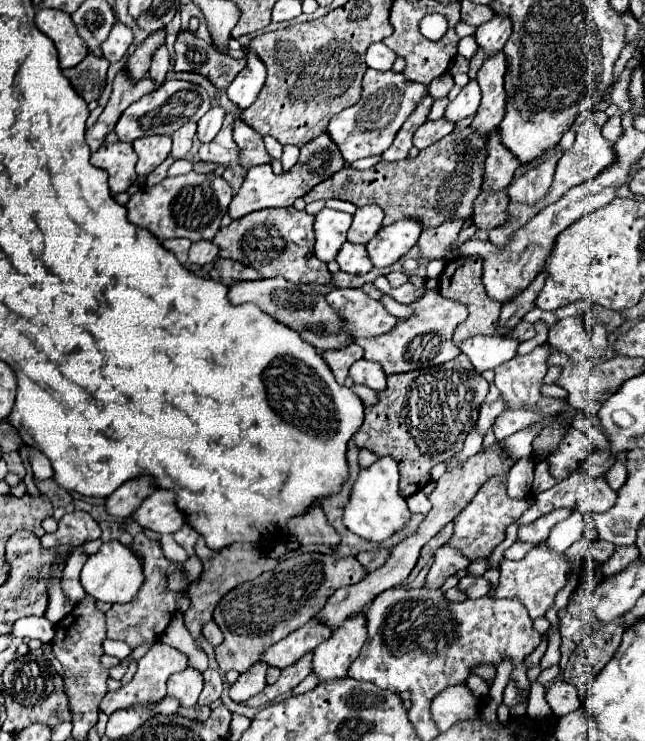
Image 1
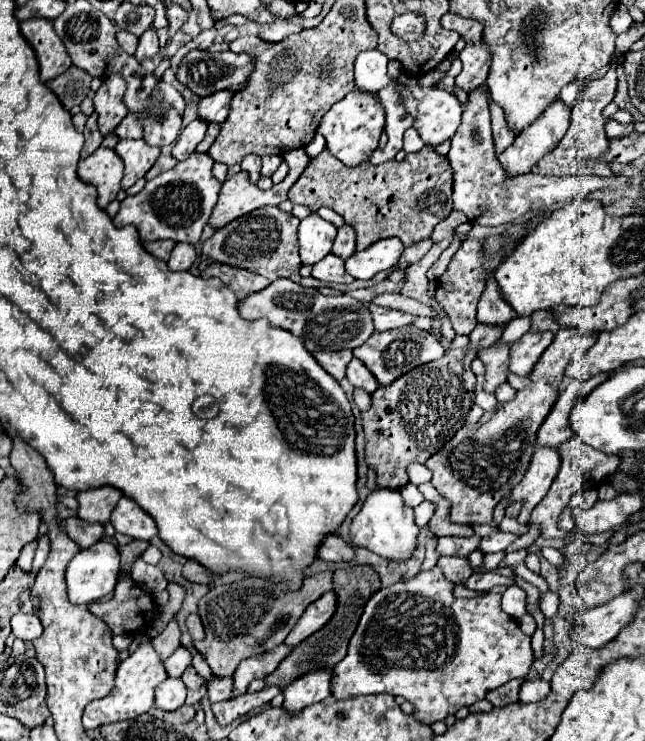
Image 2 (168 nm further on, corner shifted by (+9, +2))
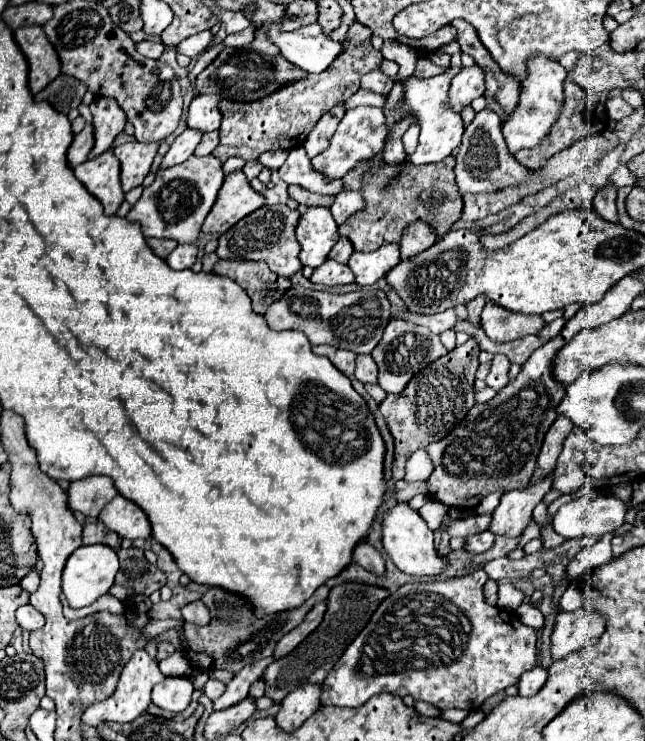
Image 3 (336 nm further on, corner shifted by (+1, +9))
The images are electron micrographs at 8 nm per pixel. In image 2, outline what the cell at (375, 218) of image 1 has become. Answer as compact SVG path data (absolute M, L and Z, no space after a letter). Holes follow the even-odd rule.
M343 225L337 231L337 237L335 237L331 253L341 257L341 259L347 259L347 257L351 257L355 253L355 231L349 225Z

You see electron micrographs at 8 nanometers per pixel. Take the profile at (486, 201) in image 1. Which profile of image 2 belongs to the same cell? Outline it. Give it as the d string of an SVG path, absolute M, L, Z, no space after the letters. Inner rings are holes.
M481 85L469 93L469 103L463 111L463 121L451 139L451 151L447 155L453 171L453 209L465 213L471 223L479 225L501 225L523 217L527 211L545 211L561 201L571 201L587 195L605 185L627 187L625 177L539 177L535 173L525 173L523 177L507 177L497 161L493 139L491 139L491 119L489 119L489 93Z

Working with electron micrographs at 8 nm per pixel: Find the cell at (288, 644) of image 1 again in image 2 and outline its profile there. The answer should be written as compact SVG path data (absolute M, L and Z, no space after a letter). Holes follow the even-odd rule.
M279 645L271 653L265 653L261 657L251 657L251 659L239 663L239 667L233 675L233 695L231 697L243 695L247 685L253 679L265 679L269 673L273 673L277 669L277 665L283 661L283 657L287 657L289 653L291 653L291 647Z

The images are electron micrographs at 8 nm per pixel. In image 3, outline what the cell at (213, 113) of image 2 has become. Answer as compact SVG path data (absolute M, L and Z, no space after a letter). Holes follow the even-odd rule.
M203 94L203 96L195 96L191 106L189 106L189 114L187 114L187 126L189 128L199 128L203 132L211 132L211 130L219 130L223 114L219 110L219 94Z

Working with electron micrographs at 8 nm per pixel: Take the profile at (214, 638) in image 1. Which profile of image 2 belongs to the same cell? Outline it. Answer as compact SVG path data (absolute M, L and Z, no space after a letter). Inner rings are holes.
M197 613L187 615L187 629L189 629L193 641L201 641L201 639L205 637L205 633L203 633L203 625L201 625L201 619L199 619Z

